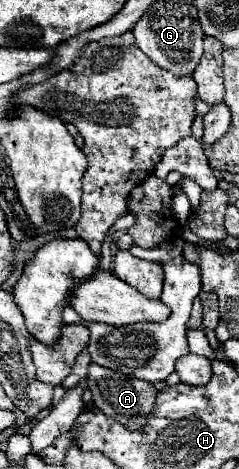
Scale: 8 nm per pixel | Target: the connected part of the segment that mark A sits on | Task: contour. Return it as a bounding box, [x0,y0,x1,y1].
[89,364,157,430]

